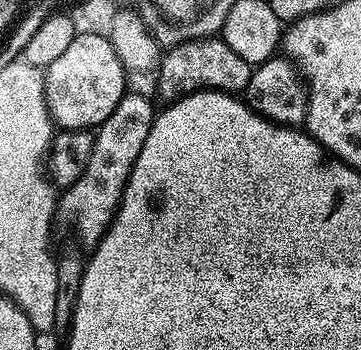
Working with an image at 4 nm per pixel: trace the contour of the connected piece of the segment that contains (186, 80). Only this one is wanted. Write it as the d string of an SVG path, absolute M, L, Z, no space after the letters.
M190 38L186 44L177 44L176 47L168 49L160 57L157 72L157 92L162 96L162 101L172 102L181 96L190 96L193 92L212 90L214 92L228 92L230 94L244 93L247 82L251 78L253 68L231 46L227 46L220 38Z

